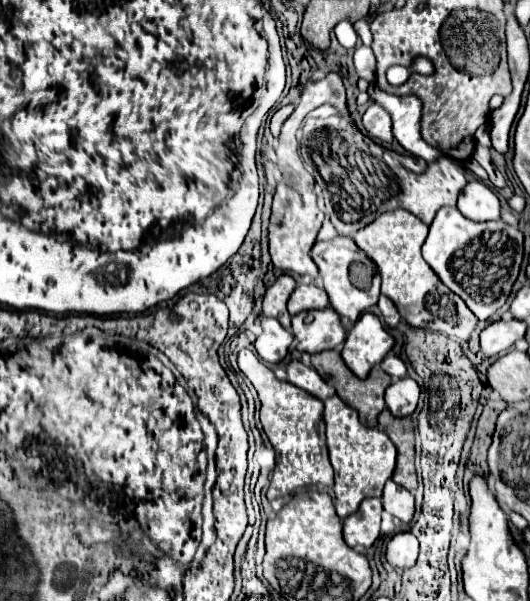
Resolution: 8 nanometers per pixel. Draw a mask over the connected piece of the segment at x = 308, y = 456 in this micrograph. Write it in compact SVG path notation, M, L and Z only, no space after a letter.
M242 350L238 354L238 366L260 396L260 422L276 450L276 468L270 484L270 498L288 496L298 486L308 484L332 486L334 470L328 460L328 448L324 438L322 402L318 398L312 398L308 392L292 386L290 382L278 380L274 372L250 350Z

